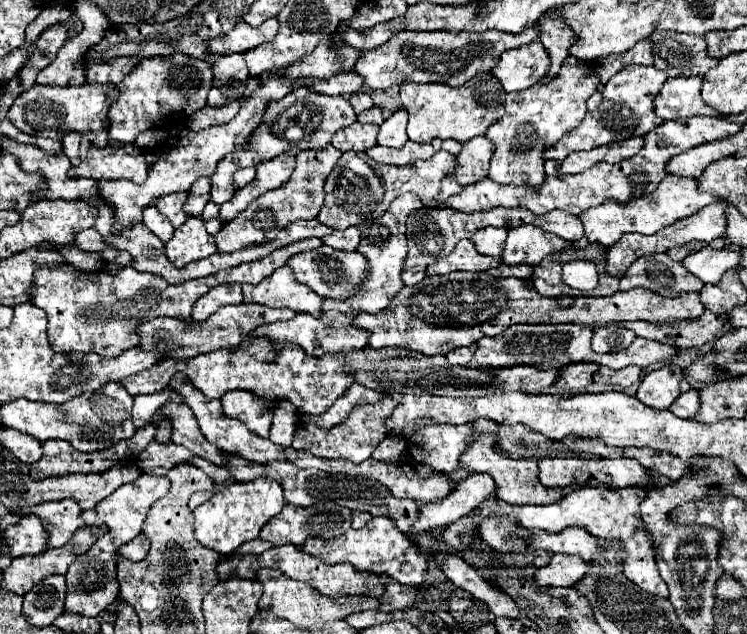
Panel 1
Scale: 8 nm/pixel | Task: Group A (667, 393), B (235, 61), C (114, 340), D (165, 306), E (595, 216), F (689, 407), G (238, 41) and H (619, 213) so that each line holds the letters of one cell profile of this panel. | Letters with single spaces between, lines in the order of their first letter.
A
B
C D
E H
F
G

